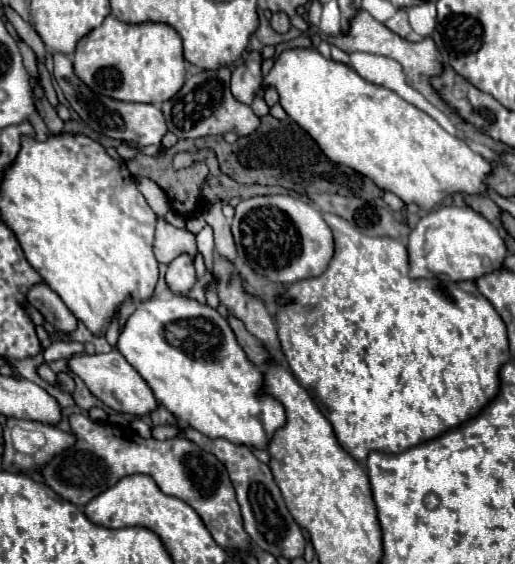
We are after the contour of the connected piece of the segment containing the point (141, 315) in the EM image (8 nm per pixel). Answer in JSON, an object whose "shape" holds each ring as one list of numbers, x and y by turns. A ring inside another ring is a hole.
{"shape":[[151,297,141,301,119,331,115,347,145,379,161,405,165,405,177,419,185,419,193,429,211,439,223,437,237,445,267,449,273,433,285,425,283,405,269,395,259,395,263,373,247,361,229,323,209,305,201,305,189,297]]}

